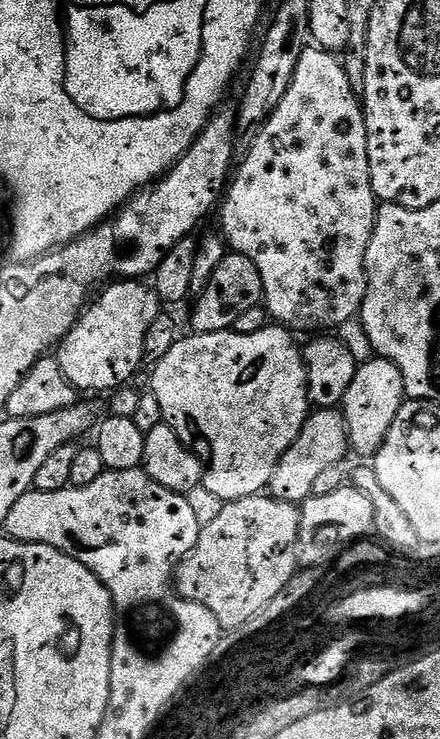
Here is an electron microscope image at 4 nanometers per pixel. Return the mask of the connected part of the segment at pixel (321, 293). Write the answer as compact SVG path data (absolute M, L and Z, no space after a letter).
M315 46L305 47L304 53L298 58L290 88L286 96L270 114L270 118L262 126L258 138L243 153L241 162L235 169L230 183L226 188L226 195L219 205L220 228L227 247L234 252L241 252L254 266L258 266L258 274L262 274L264 287L263 307L268 309L268 315L277 325L283 326L293 333L312 332L308 334L324 334L329 330L339 330L347 320L357 319L364 295L368 289L368 279L364 273L364 259L366 246L370 242L370 234L374 230L378 201L372 183L370 182L370 166L368 165L368 147L366 146L366 122L361 97L357 89L346 78L346 70L339 55L325 52L323 48Z

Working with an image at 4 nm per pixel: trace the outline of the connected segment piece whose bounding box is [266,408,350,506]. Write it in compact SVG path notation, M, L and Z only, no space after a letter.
M321 408L309 415L308 421L304 424L302 434L282 454L274 474L270 478L266 492L275 500L290 502L297 506L304 503L314 490L315 480L330 466L340 464L344 455L349 455L350 445L348 442L348 431L344 421L343 411L336 408Z

